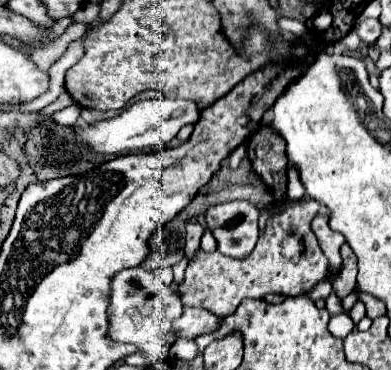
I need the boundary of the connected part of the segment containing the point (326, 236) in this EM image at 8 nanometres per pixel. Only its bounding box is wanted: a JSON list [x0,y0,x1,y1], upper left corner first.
[312,214,346,268]

